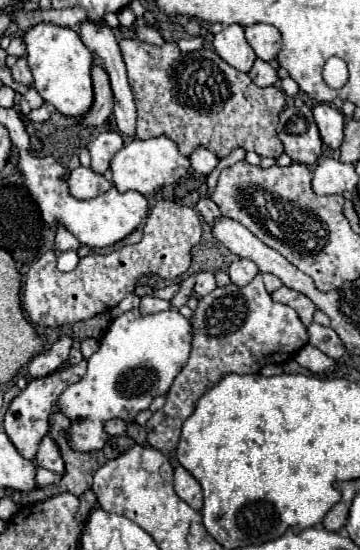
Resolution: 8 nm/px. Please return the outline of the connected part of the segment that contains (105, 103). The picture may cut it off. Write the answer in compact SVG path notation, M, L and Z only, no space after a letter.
M92 66L92 86L94 86L94 102L92 102L90 110L80 120L80 126L86 126L86 128L102 126L114 108L110 80L102 66Z

